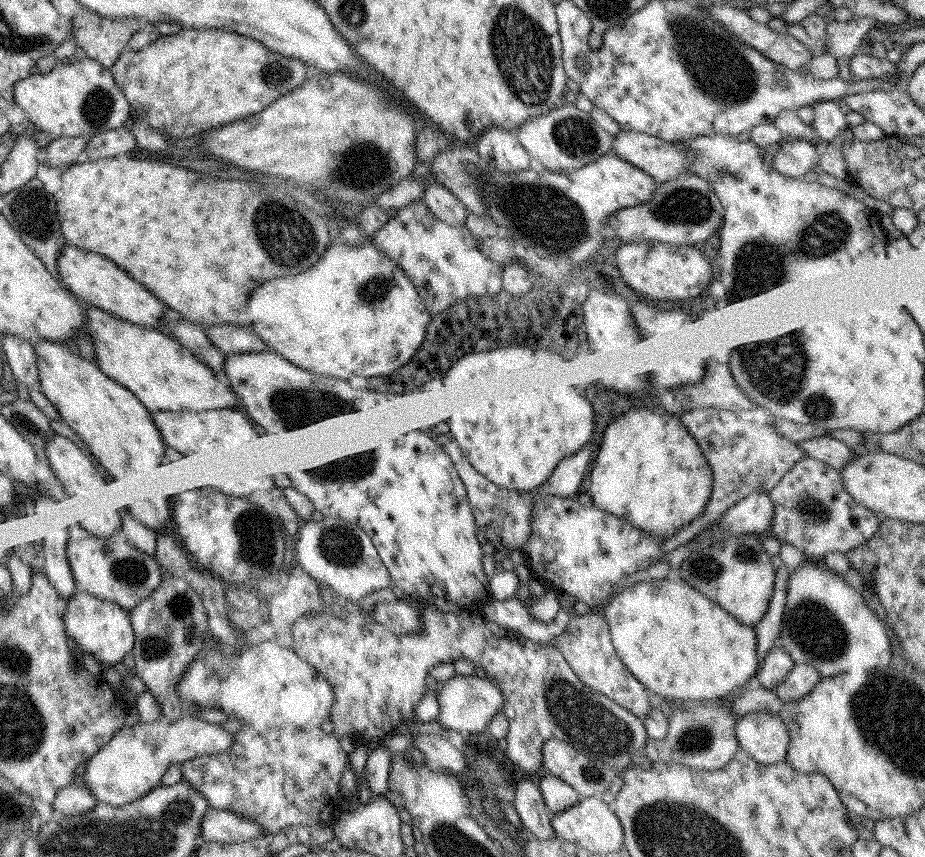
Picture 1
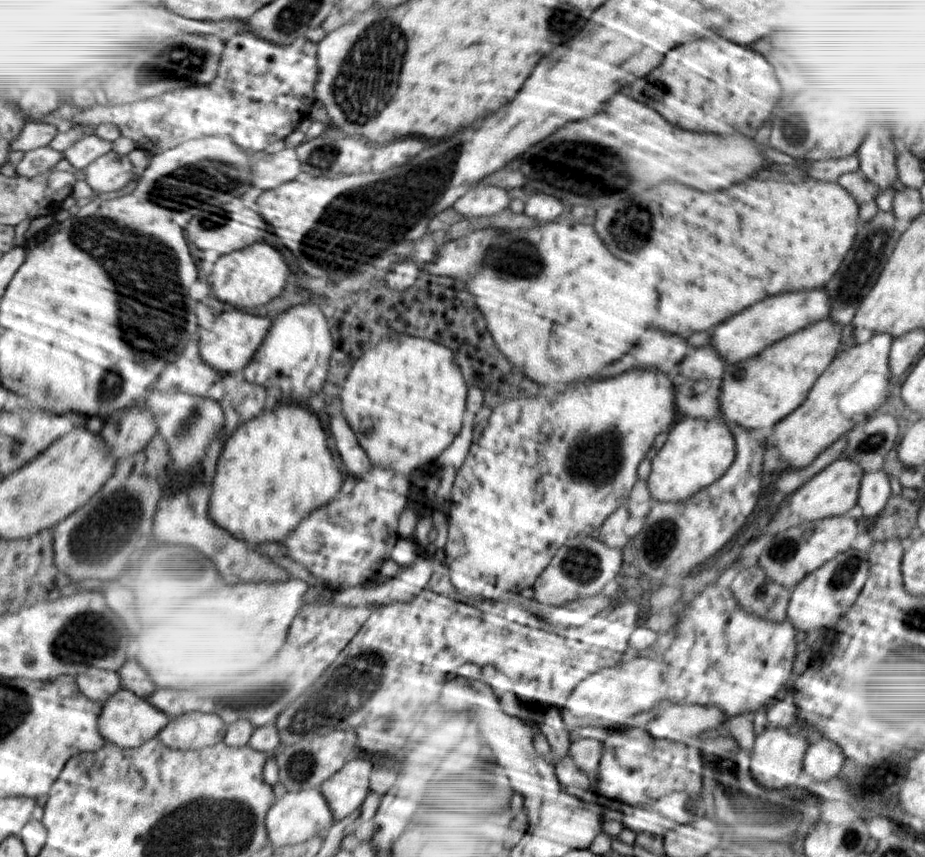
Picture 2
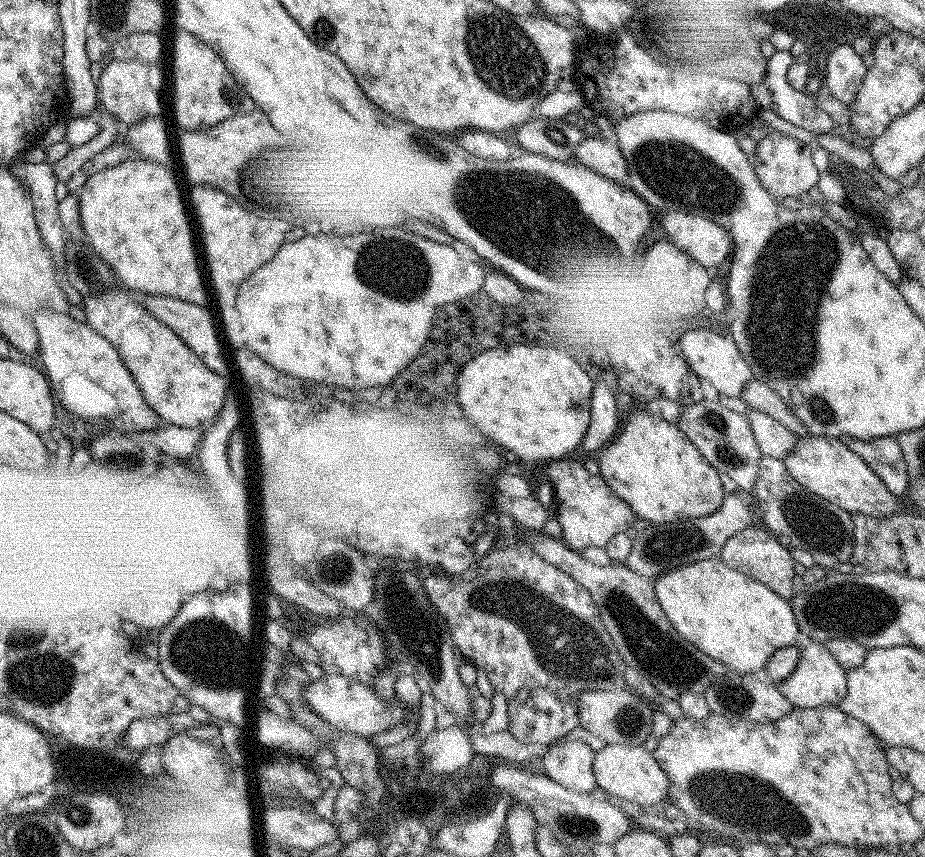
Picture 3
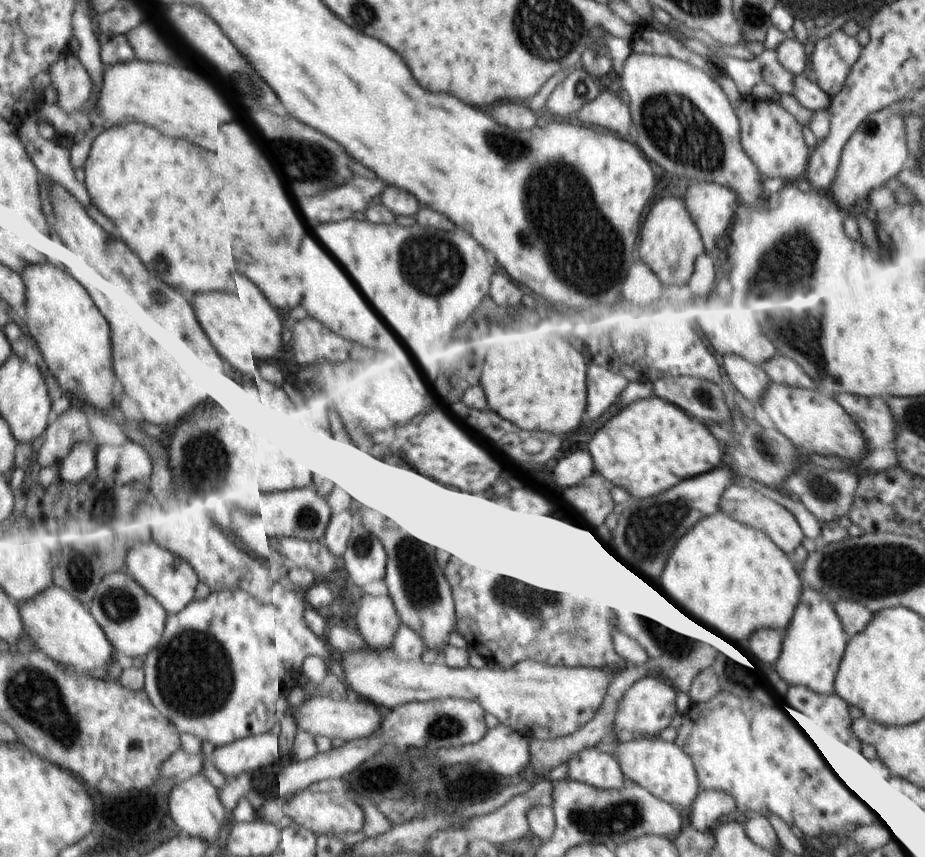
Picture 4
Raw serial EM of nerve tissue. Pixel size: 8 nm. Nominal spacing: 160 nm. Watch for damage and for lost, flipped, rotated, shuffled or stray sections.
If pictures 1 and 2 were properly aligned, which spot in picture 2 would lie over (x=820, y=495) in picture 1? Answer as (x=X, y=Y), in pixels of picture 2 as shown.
(x=97, y=516)

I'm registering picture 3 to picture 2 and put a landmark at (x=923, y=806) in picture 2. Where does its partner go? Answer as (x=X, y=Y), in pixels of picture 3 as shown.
(x=2, y=785)

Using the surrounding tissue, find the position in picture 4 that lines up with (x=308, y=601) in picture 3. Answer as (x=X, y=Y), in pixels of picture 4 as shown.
(x=324, y=579)

